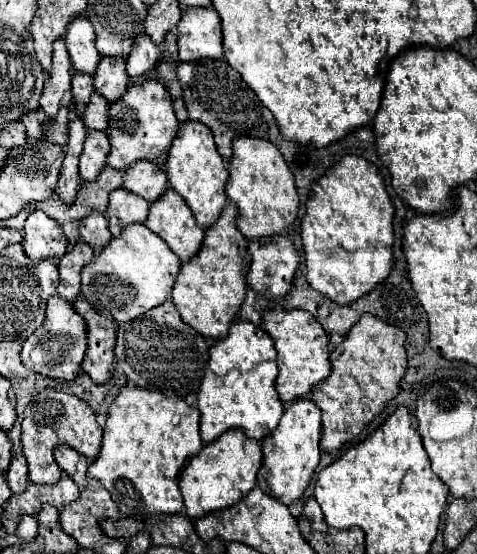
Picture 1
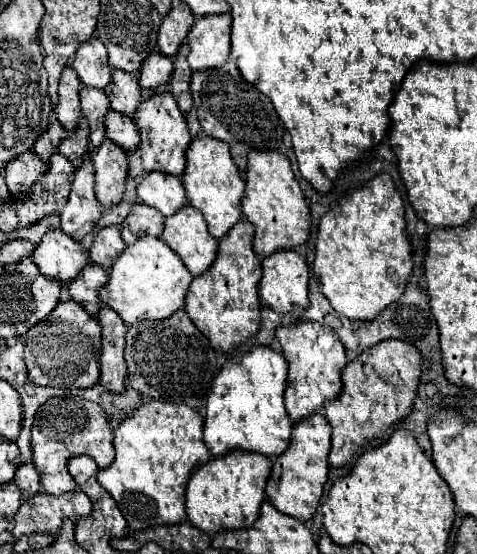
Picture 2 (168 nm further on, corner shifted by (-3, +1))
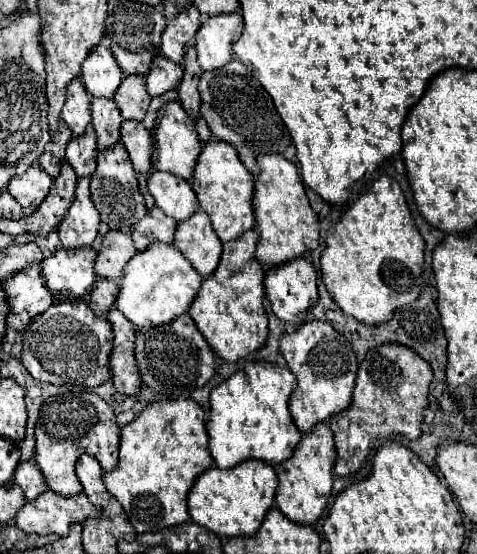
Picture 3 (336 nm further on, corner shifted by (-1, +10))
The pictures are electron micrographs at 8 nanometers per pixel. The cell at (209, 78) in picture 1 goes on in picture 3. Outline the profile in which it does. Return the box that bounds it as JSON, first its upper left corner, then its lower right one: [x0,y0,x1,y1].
[199,60,291,176]

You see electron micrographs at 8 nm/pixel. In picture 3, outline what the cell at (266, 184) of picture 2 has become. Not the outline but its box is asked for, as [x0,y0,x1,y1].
[253,154,319,268]

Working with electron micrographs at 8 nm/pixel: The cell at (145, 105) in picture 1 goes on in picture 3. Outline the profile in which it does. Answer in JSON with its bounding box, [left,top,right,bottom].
[153,102,201,180]

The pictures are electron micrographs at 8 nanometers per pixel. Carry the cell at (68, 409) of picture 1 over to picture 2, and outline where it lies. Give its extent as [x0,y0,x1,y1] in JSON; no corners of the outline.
[31,397,113,495]

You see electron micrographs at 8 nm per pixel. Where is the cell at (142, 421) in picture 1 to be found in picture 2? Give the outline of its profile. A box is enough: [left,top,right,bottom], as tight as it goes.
[97,399,213,531]

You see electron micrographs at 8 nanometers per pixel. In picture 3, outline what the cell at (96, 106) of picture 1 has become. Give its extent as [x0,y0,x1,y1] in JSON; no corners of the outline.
[121,120,155,176]

